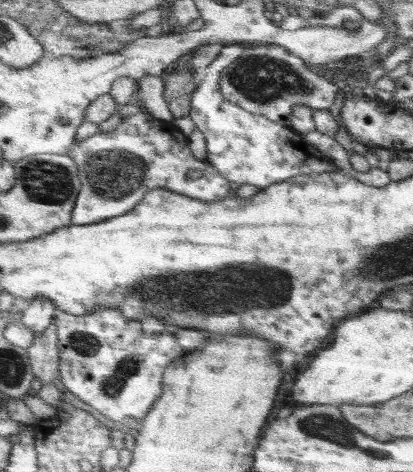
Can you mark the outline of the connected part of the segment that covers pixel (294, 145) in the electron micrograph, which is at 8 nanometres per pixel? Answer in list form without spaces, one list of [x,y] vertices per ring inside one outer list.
[[[251,43],[225,45],[214,61],[200,74],[200,81],[190,100],[190,112],[196,129],[200,129],[206,139],[205,161],[216,168],[224,180],[238,185],[252,185],[260,190],[270,185],[287,181],[298,174],[322,174],[340,170],[331,157],[310,145],[292,128],[270,121],[266,117],[242,110],[238,105],[224,99],[220,93],[222,71],[231,65]]]

